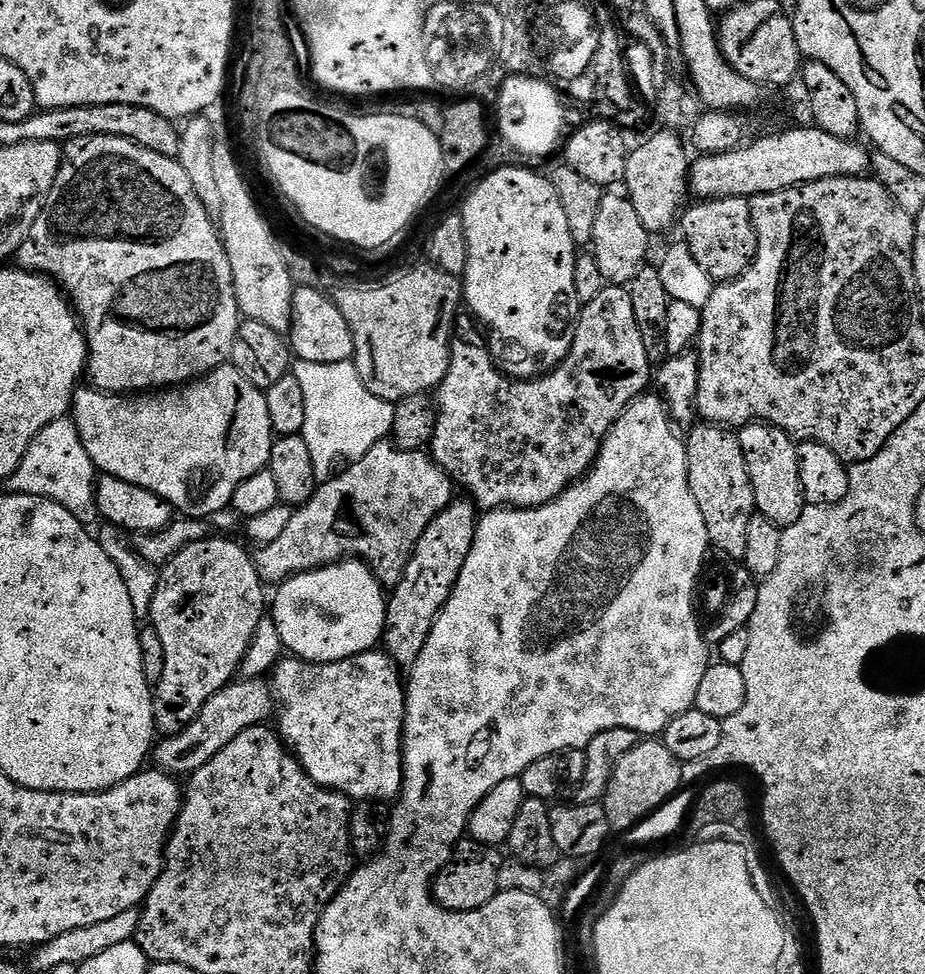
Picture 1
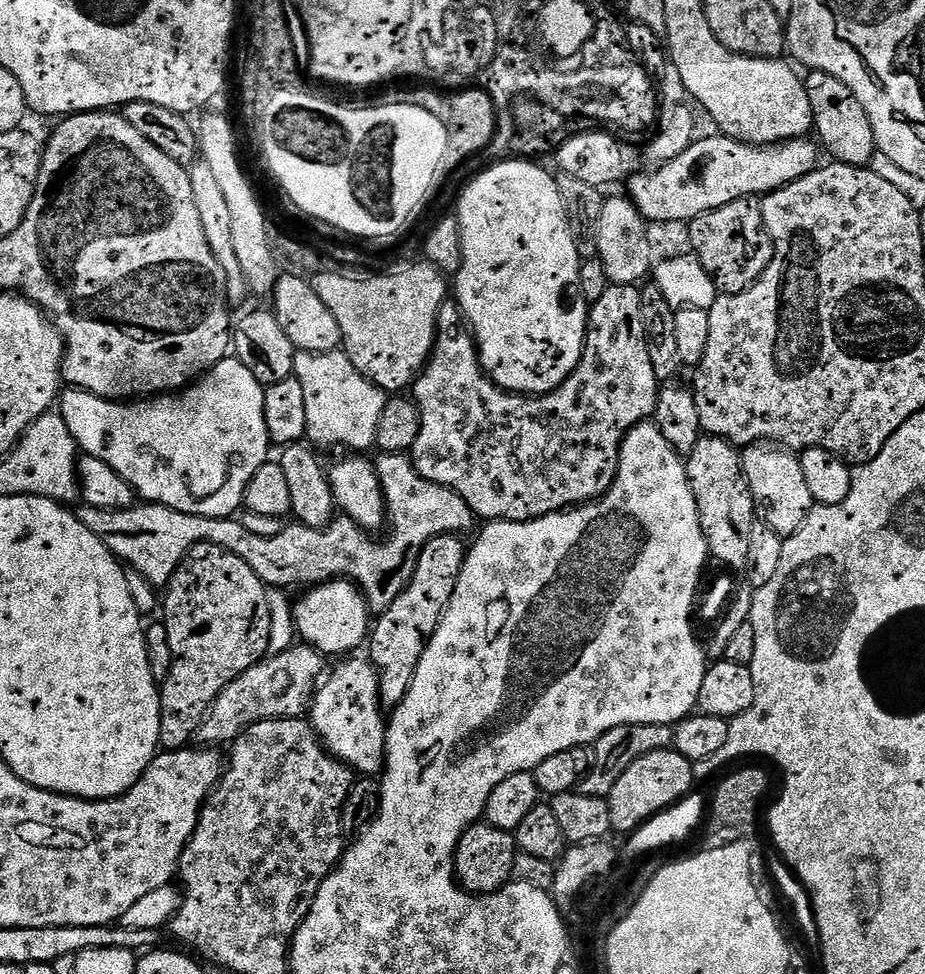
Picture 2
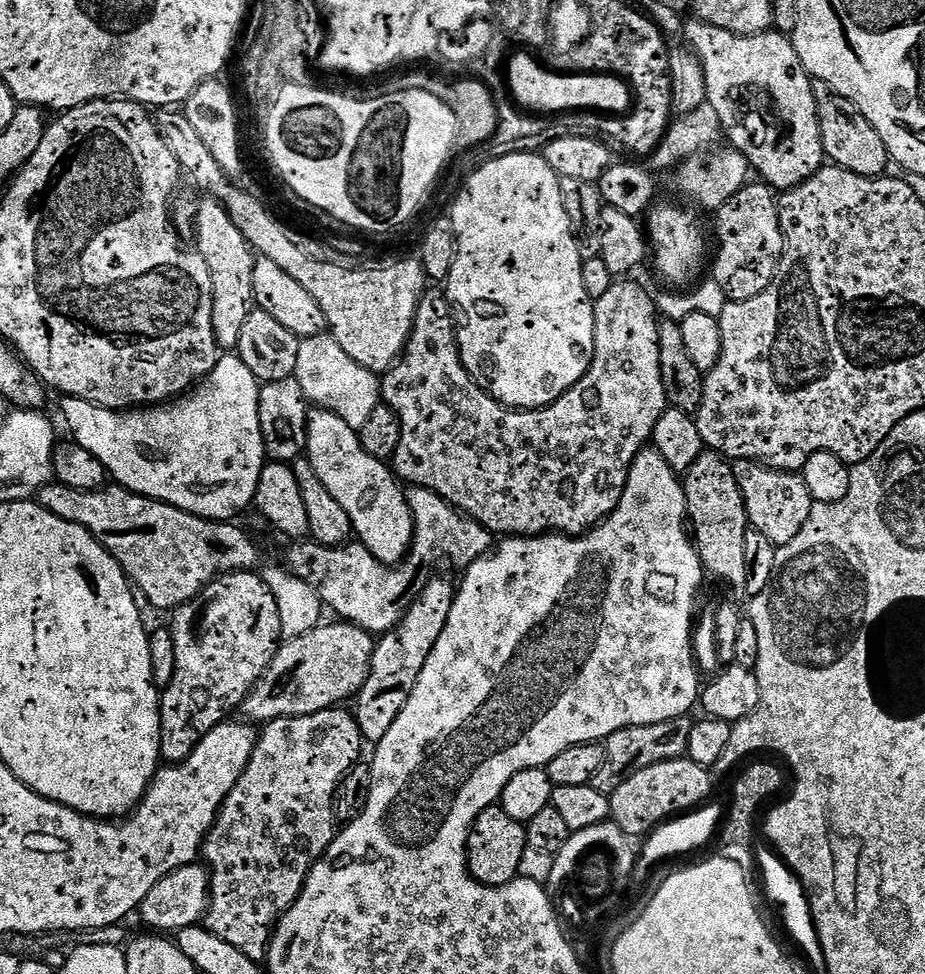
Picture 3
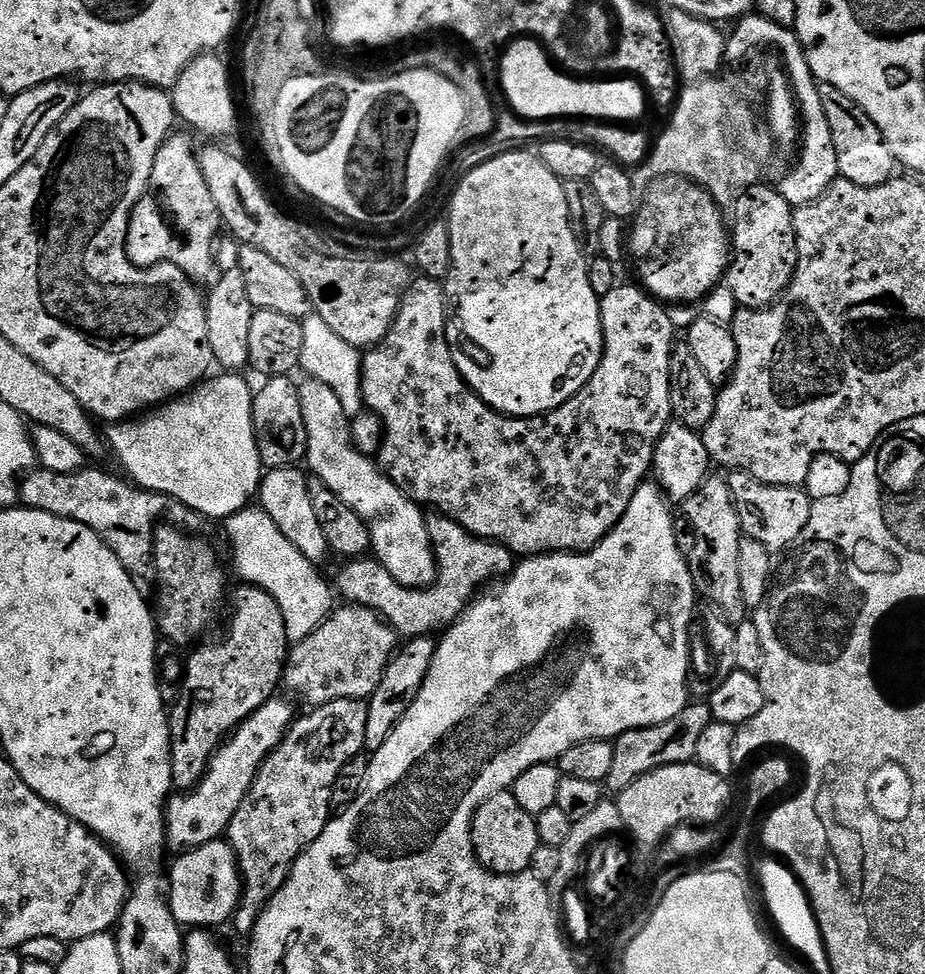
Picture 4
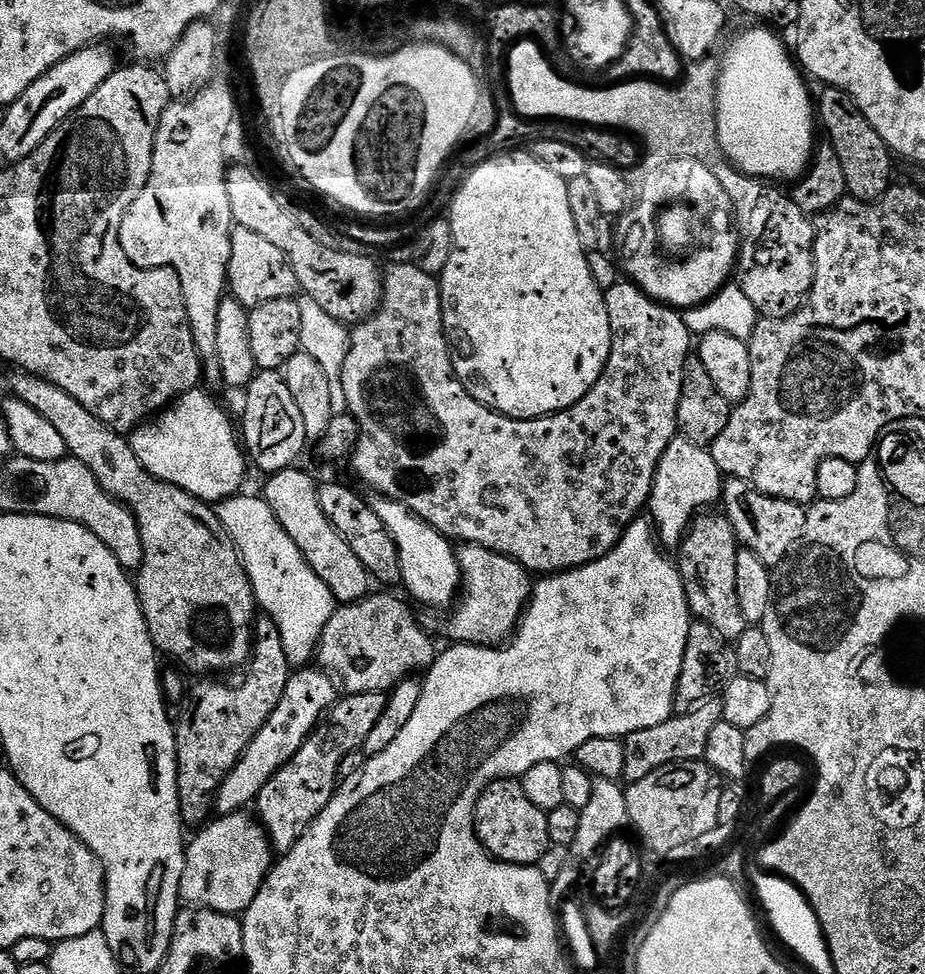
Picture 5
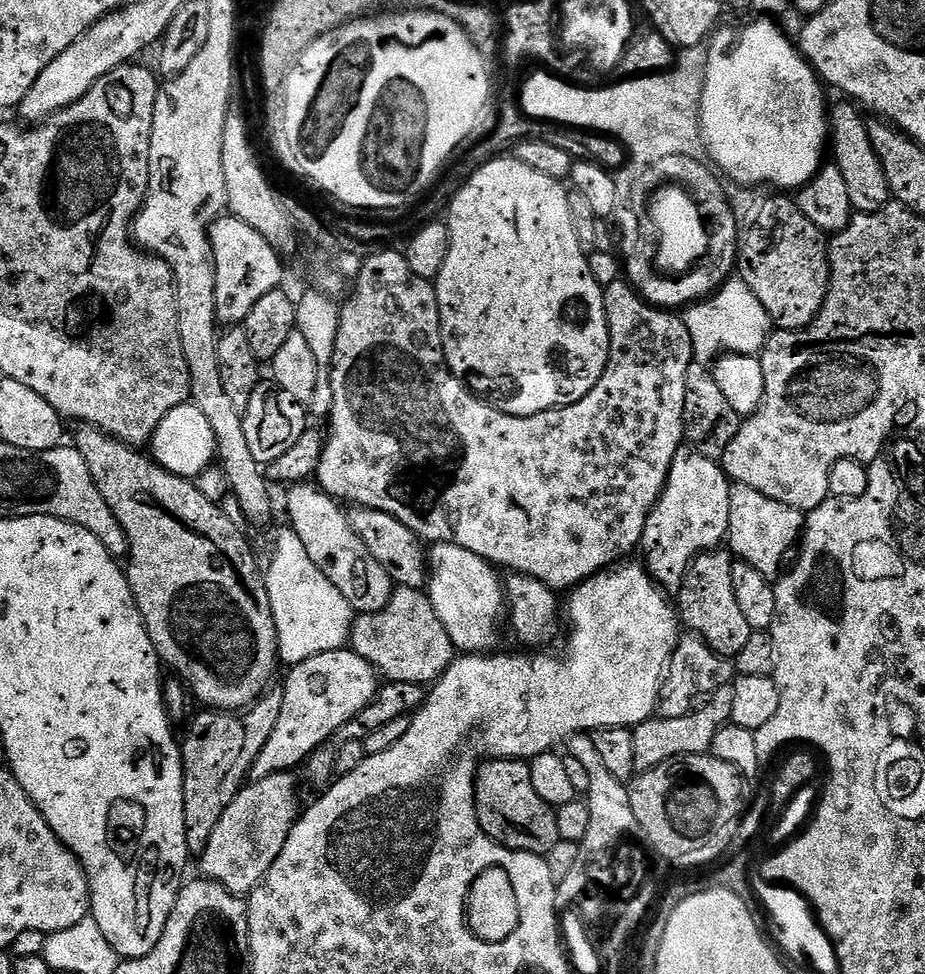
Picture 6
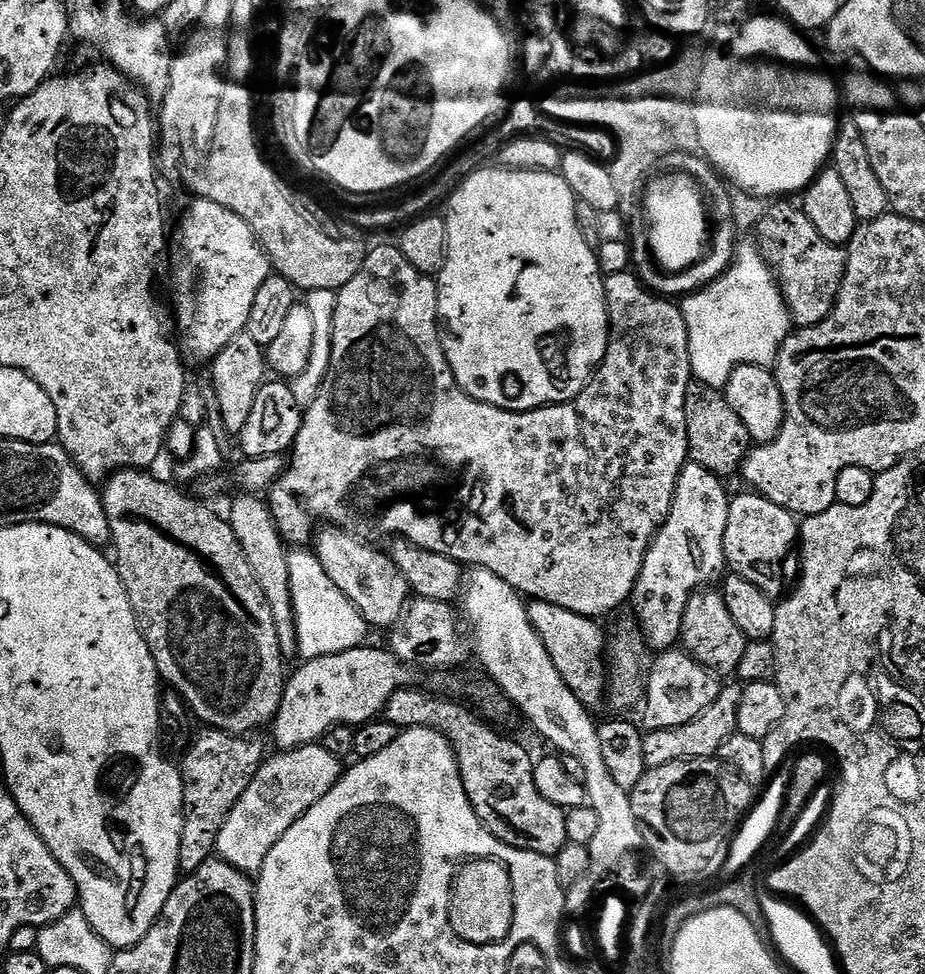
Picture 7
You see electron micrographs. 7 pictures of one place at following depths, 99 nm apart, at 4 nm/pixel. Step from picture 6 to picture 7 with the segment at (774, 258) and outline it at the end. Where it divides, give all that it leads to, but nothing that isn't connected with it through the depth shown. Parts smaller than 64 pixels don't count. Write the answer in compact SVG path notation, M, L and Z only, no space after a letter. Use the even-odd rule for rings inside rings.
M786 202L769 203L760 219L755 221L756 240L760 243L758 251L774 269L793 325L809 328L826 319L836 305L848 253L841 245L826 242L826 238L818 234L814 222L806 218L803 207L782 203Z

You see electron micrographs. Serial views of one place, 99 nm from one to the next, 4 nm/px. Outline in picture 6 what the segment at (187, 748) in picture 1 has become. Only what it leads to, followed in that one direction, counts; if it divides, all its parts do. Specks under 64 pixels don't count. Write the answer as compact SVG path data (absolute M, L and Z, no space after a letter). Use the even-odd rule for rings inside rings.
M397 587L393 591L390 602L386 602L386 606L382 610L357 615L352 622L350 648L370 667L376 669L385 681L414 682L425 686L439 680L442 673L452 665L454 659L452 643L442 622L438 622L438 614L434 614L434 608L430 606L428 596L418 588Z

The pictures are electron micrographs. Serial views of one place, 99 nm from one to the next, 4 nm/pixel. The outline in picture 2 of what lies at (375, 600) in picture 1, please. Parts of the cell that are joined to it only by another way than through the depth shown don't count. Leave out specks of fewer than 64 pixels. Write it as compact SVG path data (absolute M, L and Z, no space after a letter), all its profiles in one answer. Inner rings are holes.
M331 580L328 584L309 587L305 592L308 593L300 601L295 601L292 613L296 619L299 639L309 648L316 649L328 658L343 657L345 654L355 653L352 651L369 639L370 609L355 584L347 580Z

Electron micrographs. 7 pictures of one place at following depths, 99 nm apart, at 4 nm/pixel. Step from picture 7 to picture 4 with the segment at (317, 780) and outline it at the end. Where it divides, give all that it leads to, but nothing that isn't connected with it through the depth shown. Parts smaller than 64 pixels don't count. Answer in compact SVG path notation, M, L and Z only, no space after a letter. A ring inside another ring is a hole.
M224 838L211 840L197 848L181 851L177 856L180 857L173 862L172 873L169 871L166 876L166 895L174 918L182 926L187 926L192 930L204 930L212 926L208 924L224 924L227 920L229 923L236 915L236 908L240 905L240 893L242 891L240 863L236 860L232 845Z

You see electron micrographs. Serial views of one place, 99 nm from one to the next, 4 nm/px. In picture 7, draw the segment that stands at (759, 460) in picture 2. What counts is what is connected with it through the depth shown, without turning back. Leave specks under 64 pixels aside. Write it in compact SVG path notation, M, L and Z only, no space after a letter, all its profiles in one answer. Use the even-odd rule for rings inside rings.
M745 491L745 496L733 495L730 500L730 518L726 522L726 538L724 539L724 563L735 575L746 578L746 582L754 582L762 594L780 598L784 592L784 559L798 544L798 520L782 506L774 506L764 496L755 491Z

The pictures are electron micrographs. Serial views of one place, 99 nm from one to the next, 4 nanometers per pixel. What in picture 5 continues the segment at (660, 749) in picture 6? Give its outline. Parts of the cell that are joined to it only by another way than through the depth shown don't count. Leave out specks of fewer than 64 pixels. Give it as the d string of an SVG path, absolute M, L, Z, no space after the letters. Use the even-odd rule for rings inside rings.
M709 698L699 703L691 711L682 714L673 714L666 722L658 722L658 726L650 726L650 730L634 730L634 734L623 737L624 757L622 758L623 783L625 785L634 782L642 782L646 774L654 774L654 770L665 768L667 764L681 764L687 760L703 761L706 742L718 726L718 722L724 718L724 701L720 698Z

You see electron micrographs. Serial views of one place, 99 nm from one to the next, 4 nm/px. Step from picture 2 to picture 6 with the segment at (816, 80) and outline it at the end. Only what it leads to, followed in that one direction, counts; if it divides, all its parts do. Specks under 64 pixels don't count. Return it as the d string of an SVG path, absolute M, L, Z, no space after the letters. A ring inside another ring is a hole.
M844 103L848 104L840 104L834 110L832 108L830 112L830 152L832 150L833 154L836 155L833 156L834 162L838 166L838 170L842 170L842 179L846 181L853 209L857 213L877 212L893 199L890 186L886 182L886 170L882 168L882 162L874 148L874 142L870 140L870 130L866 119L864 120L865 113L855 103Z

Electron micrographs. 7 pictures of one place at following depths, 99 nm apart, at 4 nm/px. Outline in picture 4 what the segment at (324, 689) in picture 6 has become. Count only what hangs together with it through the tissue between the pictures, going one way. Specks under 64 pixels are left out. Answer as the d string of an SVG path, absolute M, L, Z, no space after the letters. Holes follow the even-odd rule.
M280 699L266 701L254 710L254 714L250 714L250 718L240 723L212 756L198 787L169 799L164 810L164 830L171 847L173 844L176 850L197 848L211 840L219 840L227 833L234 814L238 814L238 806L242 806L242 798L246 798L246 794L250 794L250 786L254 786L254 778L262 762L266 762L269 754L280 745L294 719L291 706Z

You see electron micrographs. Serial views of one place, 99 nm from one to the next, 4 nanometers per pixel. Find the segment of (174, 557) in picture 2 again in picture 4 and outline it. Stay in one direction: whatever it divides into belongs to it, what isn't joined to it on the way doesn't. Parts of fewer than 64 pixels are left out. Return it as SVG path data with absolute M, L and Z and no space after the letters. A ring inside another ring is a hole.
M85 466L74 474L54 474L37 467L21 479L19 503L25 508L42 510L58 518L82 522L82 526L94 530L94 534L98 534L98 538L102 538L102 542L110 546L118 562L122 562L124 569L140 582L144 582L148 575L153 575L156 529L161 523L160 515L167 508L168 516L172 519L169 521L181 529L200 530L196 528L206 524L205 517L186 505L169 500L158 492L146 492L127 479L119 480L118 477L91 466ZM432 514L427 521L432 552L436 555L436 581L428 587L407 588L394 582L374 558L352 558L341 563L344 565L334 579L335 591L339 595L341 592L347 603L374 610L400 638L431 637L443 633L455 624L481 589L507 576L514 567L514 553L506 545L483 540L448 516Z

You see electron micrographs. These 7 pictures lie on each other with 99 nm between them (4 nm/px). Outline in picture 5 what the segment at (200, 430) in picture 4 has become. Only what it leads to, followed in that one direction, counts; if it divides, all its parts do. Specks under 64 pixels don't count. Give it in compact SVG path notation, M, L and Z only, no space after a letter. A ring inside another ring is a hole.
M193 390L179 396L172 401L163 412L151 417L131 433L130 443L134 454L138 456L138 462L154 478L158 478L167 484L178 486L186 490L192 496L205 502L219 502L237 495L244 484L244 464L246 465L246 453L238 439L238 428L232 425L228 412L207 391Z

